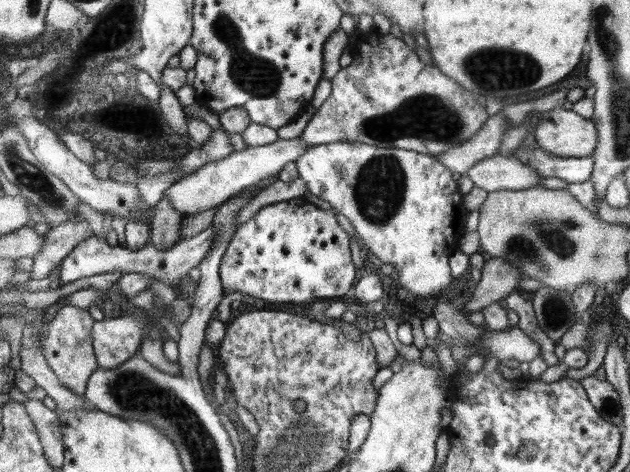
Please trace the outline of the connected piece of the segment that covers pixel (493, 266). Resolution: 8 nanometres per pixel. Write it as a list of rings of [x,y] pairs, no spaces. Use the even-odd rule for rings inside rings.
[[[491,258],[485,261],[481,274],[472,298],[465,304],[465,313],[477,312],[491,303],[499,303],[501,298],[521,289],[519,279],[523,275],[522,272],[515,270],[505,260]]]

